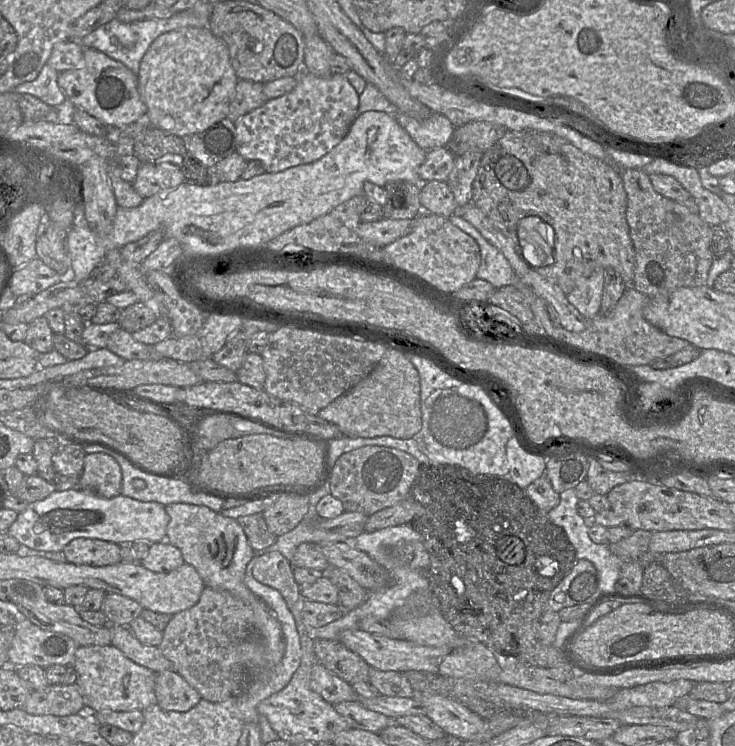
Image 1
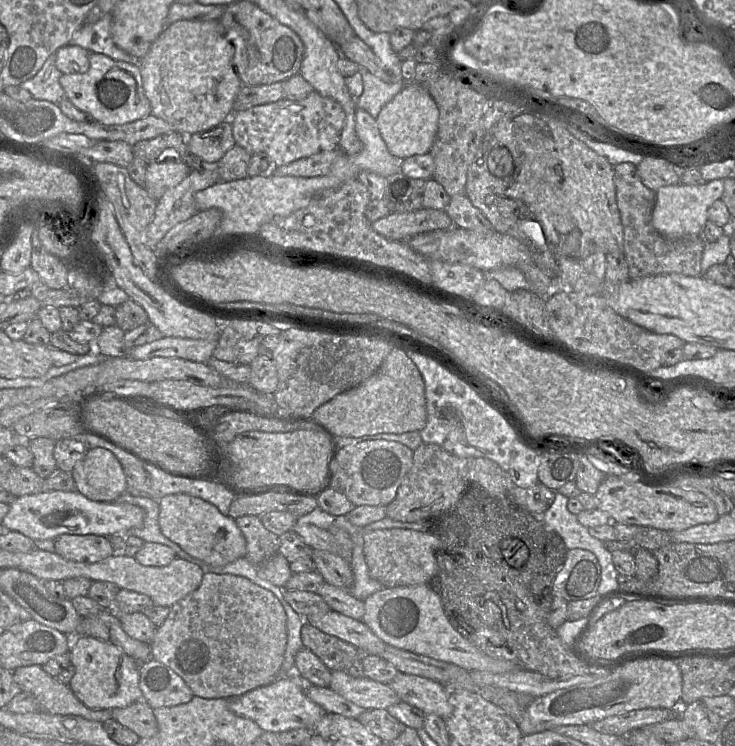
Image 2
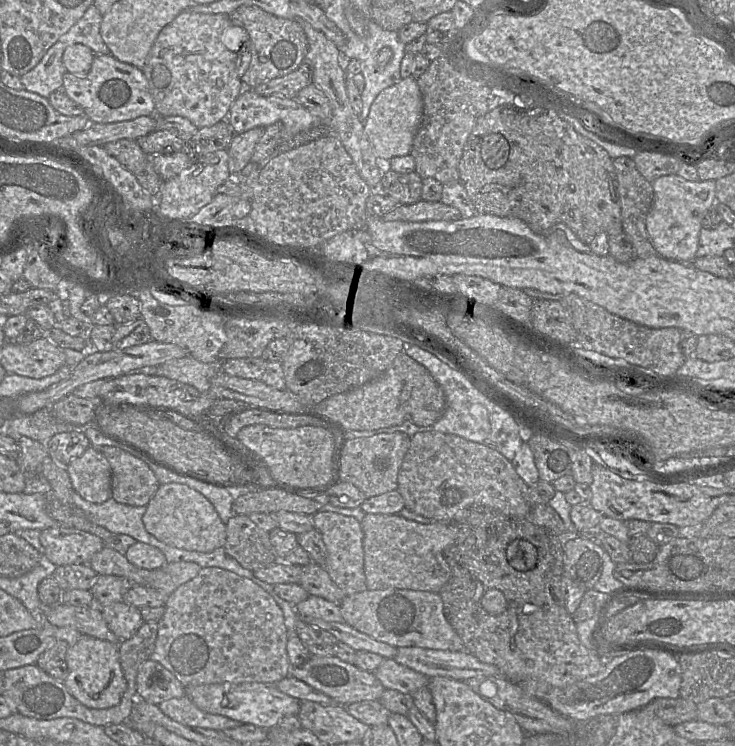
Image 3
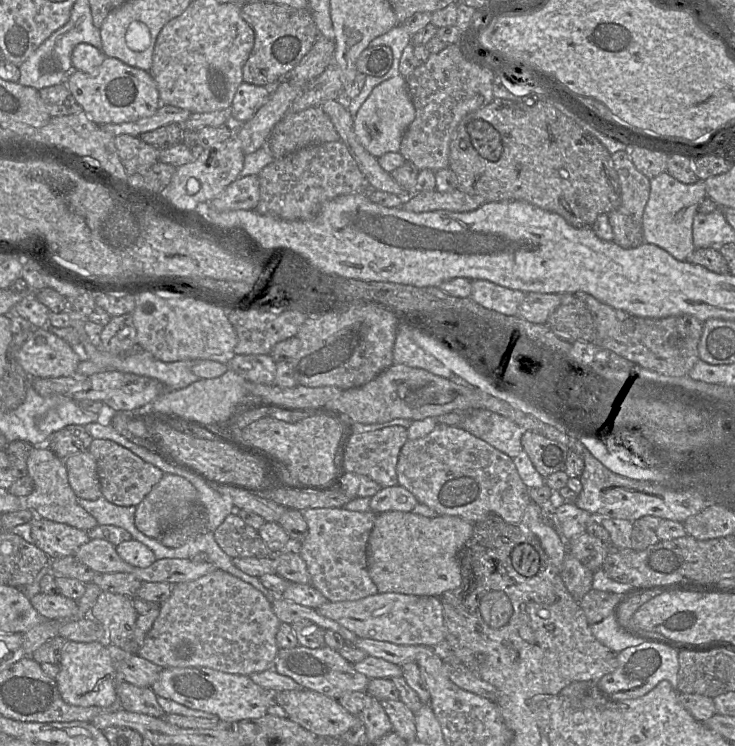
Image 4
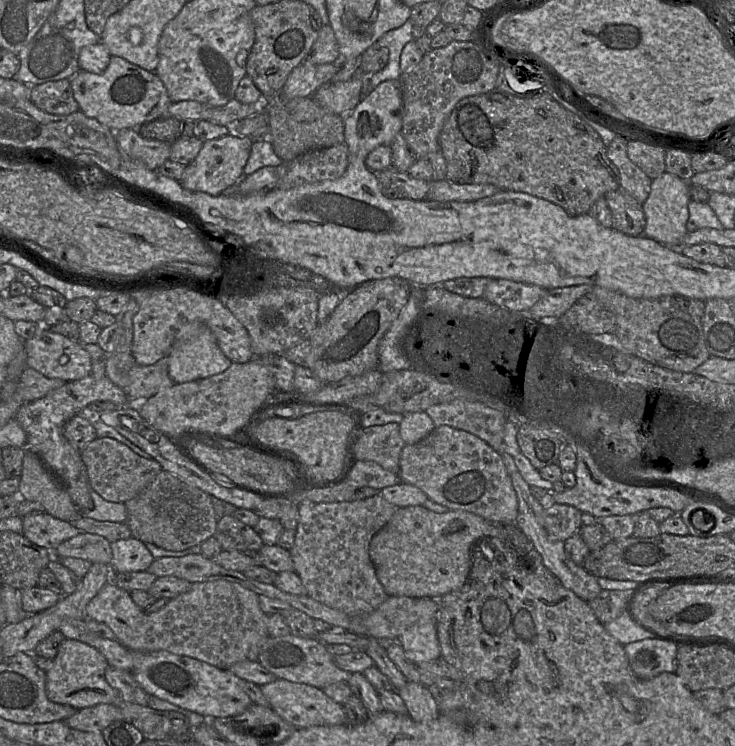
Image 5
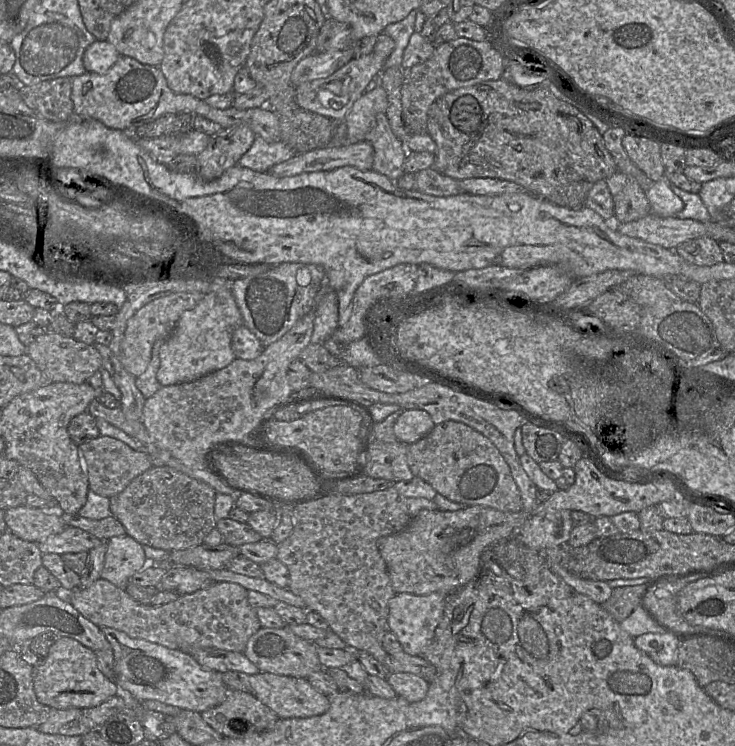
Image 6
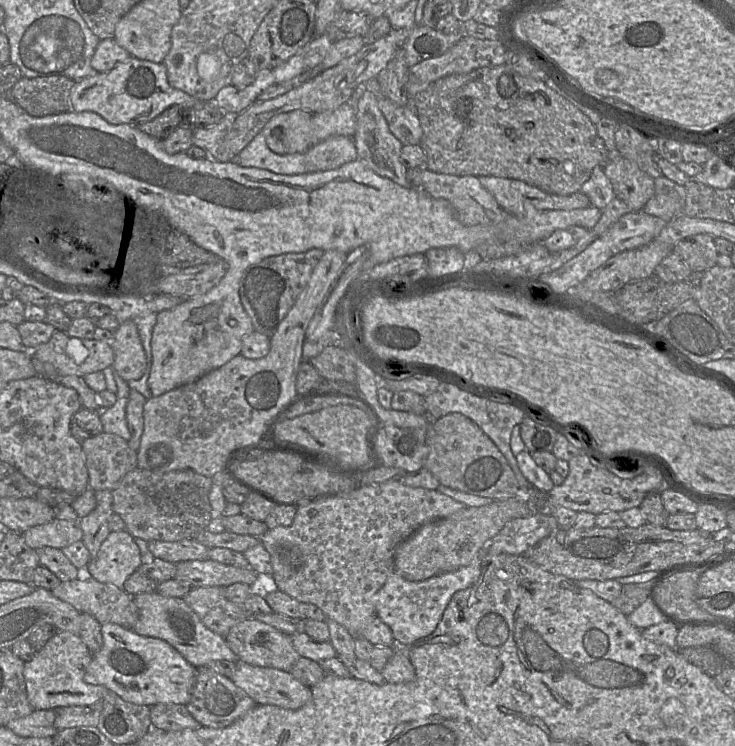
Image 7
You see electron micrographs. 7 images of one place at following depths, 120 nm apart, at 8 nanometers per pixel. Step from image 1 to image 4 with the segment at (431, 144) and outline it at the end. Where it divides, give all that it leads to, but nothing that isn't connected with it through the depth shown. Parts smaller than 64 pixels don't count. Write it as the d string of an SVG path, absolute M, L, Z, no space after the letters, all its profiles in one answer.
M401 74L377 85L353 117L354 132L361 145L374 157L399 152L402 136L415 118L405 77Z

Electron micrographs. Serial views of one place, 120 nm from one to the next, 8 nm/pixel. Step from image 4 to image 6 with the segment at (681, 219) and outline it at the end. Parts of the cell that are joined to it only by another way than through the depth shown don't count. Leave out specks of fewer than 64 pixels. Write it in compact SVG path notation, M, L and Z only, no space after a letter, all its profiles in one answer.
M664 175L652 183L646 191L652 214L660 217L676 217L676 214L683 209L682 199L671 190L669 184L670 181Z

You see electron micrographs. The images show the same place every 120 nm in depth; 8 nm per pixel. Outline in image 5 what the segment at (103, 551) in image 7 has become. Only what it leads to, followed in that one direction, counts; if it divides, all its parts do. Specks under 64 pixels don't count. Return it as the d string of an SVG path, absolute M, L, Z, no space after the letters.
M135 537L111 542L112 560L110 569L112 573L132 571L147 571L155 559L145 543Z

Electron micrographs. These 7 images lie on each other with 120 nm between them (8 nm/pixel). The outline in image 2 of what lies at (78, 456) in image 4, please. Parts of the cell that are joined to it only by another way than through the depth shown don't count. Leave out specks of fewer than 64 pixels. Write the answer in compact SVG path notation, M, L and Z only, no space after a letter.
M101 447L89 449L73 467L76 490L96 502L114 502L126 492L124 470L117 457Z

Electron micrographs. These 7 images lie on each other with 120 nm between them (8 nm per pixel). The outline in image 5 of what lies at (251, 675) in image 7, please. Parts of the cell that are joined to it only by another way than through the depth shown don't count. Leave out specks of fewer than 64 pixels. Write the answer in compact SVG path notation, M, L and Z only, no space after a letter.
M281 678L259 686L268 699L270 707L286 722L297 728L342 725L347 722L343 706L328 697L321 688Z

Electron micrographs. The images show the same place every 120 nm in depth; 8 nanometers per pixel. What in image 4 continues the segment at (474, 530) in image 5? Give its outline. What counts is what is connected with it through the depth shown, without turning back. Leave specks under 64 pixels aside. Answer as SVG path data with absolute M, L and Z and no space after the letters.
M414 512L376 515L367 543L367 568L379 593L438 596L462 583L457 553L472 534L473 523L457 516L429 518Z

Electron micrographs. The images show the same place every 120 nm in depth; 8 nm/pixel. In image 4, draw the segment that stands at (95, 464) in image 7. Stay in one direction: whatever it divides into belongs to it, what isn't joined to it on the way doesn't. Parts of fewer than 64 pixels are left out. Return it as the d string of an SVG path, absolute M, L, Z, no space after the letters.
M93 439L88 451L96 460L102 496L118 506L139 505L164 475L159 468L111 440Z

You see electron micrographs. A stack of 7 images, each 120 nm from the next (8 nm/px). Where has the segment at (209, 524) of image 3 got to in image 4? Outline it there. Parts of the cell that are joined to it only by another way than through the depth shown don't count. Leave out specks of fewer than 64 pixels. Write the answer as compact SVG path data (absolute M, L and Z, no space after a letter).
M164 473L161 480L136 506L135 525L147 537L158 539L166 528L185 520L191 512L191 506L197 501L198 492L189 481L181 476Z

